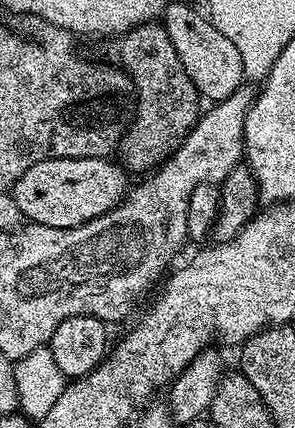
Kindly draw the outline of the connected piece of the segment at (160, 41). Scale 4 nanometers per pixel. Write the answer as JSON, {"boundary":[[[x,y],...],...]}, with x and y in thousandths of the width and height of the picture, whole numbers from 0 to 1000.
{"boundary":[[[536,54],[471,56],[366,103],[359,138],[414,159],[458,196],[458,266],[403,334],[397,364],[434,404],[498,407],[536,395],[593,353],[600,332],[661,297],[681,269],[681,222],[627,168],[563,70]]]}

